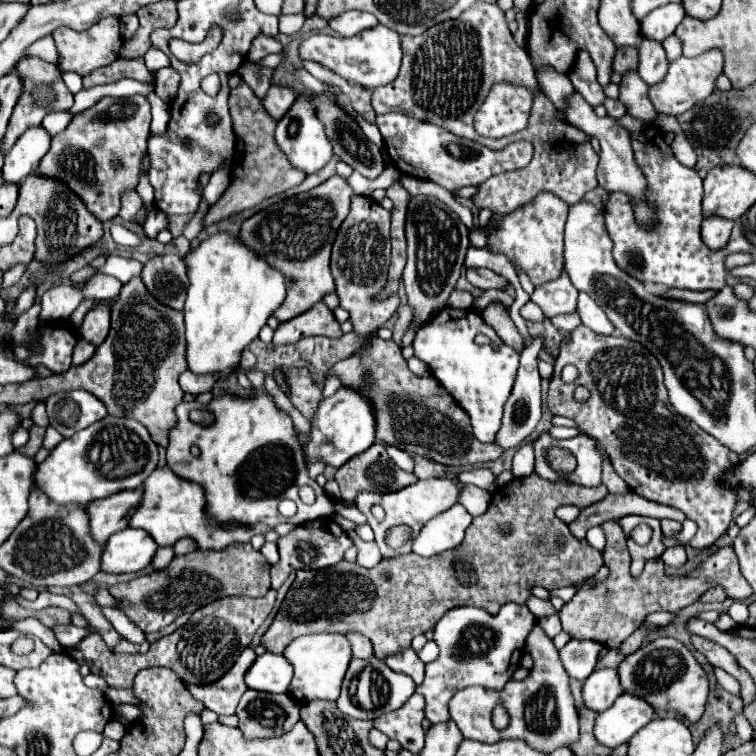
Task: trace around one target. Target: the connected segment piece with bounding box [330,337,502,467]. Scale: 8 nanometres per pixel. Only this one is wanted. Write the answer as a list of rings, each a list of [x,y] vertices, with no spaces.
[[[374,337],[370,341],[370,345],[360,355],[350,355],[348,359],[336,363],[332,367],[330,375],[338,375],[342,379],[342,385],[348,385],[352,389],[360,389],[360,393],[364,393],[366,397],[372,397],[372,401],[376,401],[376,419],[378,419],[376,439],[382,443],[390,443],[390,445],[396,445],[412,455],[428,457],[428,459],[438,461],[442,465],[454,465],[454,467],[486,463],[486,461],[494,461],[502,455],[500,445],[486,445],[486,443],[476,441],[468,413],[464,413],[464,409],[460,409],[456,399],[432,375],[416,377],[406,367],[406,361],[400,353],[400,347],[392,339],[384,341],[384,339]]]

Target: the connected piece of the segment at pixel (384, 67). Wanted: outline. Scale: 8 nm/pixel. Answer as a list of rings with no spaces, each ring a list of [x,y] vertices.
[[[384,25],[364,29],[364,33],[358,33],[350,39],[330,37],[330,35],[312,35],[300,43],[300,57],[328,67],[330,71],[338,73],[352,85],[362,85],[362,87],[374,89],[374,87],[392,83],[398,75],[400,61],[402,61],[400,35]]]

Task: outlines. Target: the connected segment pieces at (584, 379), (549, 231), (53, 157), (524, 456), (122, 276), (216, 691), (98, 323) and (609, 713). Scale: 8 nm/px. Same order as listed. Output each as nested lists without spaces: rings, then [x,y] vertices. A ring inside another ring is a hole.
[[[584,325],[574,329],[570,337],[562,341],[560,355],[554,361],[554,377],[550,381],[550,391],[548,391],[548,407],[554,415],[574,419],[580,431],[604,443],[614,471],[628,483],[628,487],[634,493],[650,501],[670,505],[682,511],[686,519],[696,521],[698,531],[692,537],[690,547],[694,549],[710,547],[716,539],[720,539],[728,531],[732,523],[734,507],[738,503],[738,489],[724,483],[724,473],[730,471],[734,465],[730,459],[730,451],[724,449],[724,445],[720,445],[712,435],[704,433],[696,423],[672,411],[662,379],[662,367],[656,361],[656,357],[648,353],[648,349],[644,349],[640,343],[618,335],[604,337]],[[568,363],[578,369],[578,377],[572,385],[566,385],[560,377],[562,367]],[[578,385],[590,389],[590,399],[586,403],[578,403],[572,397]]]
[[[544,193],[544,197],[536,197],[536,203],[526,205],[524,209],[516,209],[516,213],[494,215],[492,221],[500,223],[500,229],[488,239],[488,247],[492,251],[504,253],[510,261],[522,267],[534,285],[542,285],[544,281],[552,281],[560,275],[564,265],[564,221],[568,215],[568,207],[564,201],[556,201],[552,193]]]
[[[144,95],[104,97],[94,107],[76,115],[68,129],[52,137],[52,147],[42,157],[38,173],[64,181],[100,221],[108,221],[120,211],[120,193],[138,185],[150,121],[150,103]],[[114,161],[120,161],[118,169],[112,165]]]
[[[526,443],[520,447],[520,451],[512,459],[512,475],[514,477],[526,477],[534,471],[534,457],[532,457],[532,445]]]
[[[110,255],[108,261],[96,271],[96,273],[104,273],[104,275],[112,275],[122,283],[128,283],[134,275],[140,275],[142,263],[134,261],[134,259],[124,259],[120,255]]]
[[[246,647],[242,655],[236,659],[236,665],[232,665],[232,669],[216,685],[196,685],[196,689],[188,685],[188,689],[194,695],[194,699],[202,701],[210,711],[218,715],[234,715],[240,697],[248,689],[248,685],[244,683],[244,675],[252,667],[254,659],[254,649]]]
[[[96,305],[84,317],[84,323],[80,325],[78,335],[80,339],[98,347],[106,339],[108,331],[110,331],[110,309],[106,305]]]
[[[628,693],[620,695],[610,709],[598,713],[594,735],[602,745],[618,747],[628,743],[636,731],[654,719],[654,715],[654,707],[644,699],[632,697]]]

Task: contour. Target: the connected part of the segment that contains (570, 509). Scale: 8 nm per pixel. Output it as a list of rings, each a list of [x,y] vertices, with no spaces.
[[[564,505],[564,507],[556,509],[556,517],[562,519],[564,523],[572,523],[578,517],[578,513],[580,513],[580,509],[574,505]]]

